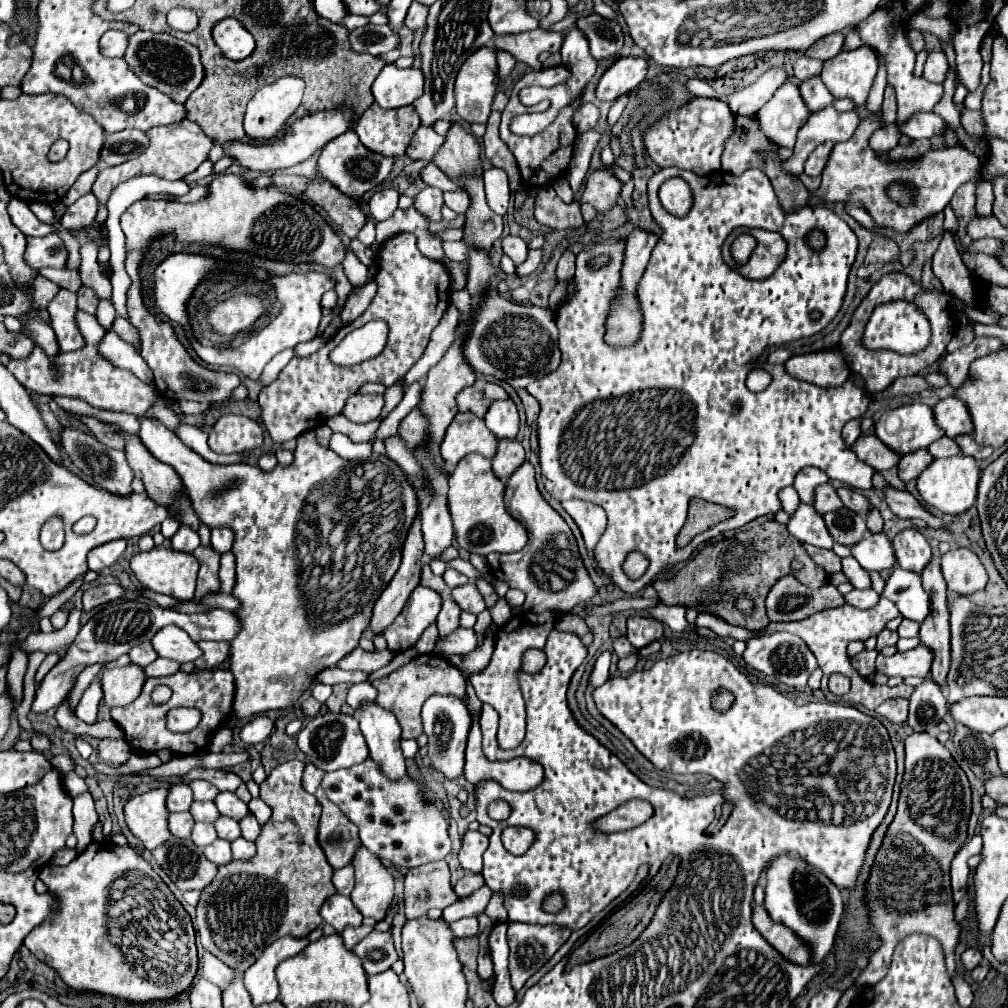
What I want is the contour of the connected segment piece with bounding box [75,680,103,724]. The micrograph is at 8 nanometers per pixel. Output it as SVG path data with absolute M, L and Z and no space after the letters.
M93 680L93 682L87 686L87 690L83 692L83 696L81 696L81 700L79 700L77 708L75 708L77 718L83 720L83 722L87 722L87 724L89 724L89 722L93 724L95 718L97 718L97 706L99 706L101 696L103 696L101 684L99 684L97 680Z

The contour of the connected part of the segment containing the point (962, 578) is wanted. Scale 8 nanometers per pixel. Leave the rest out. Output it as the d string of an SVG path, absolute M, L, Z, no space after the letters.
M953 548L941 558L941 572L947 582L947 588L955 594L973 594L983 590L987 584L987 572L969 548Z

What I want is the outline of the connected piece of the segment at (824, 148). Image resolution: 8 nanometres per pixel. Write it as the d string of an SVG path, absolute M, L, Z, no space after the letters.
M823 142L823 144L819 144L815 148L815 152L811 152L811 156L805 162L805 174L807 176L821 176L823 174L823 168L825 168L825 164L829 160L831 148L833 148L831 142Z

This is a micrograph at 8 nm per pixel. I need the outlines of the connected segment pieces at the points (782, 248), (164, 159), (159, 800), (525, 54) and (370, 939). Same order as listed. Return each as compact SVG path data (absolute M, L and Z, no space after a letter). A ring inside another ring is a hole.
M739 227L731 232L729 238L725 240L721 252L723 252L723 260L725 260L733 270L737 270L743 278L747 278L747 280L765 280L765 278L771 276L782 263L786 255L786 250L787 243L778 233L767 230L757 230L757 228ZM743 232L749 232L751 236L757 238L757 249L753 251L747 264L739 266L739 264L731 258L729 246L731 246L731 242L733 242L737 236L743 234Z
M181 120L169 126L159 126L159 128L151 128L145 132L149 138L149 146L145 148L145 152L141 152L135 160L127 160L125 164L113 166L113 168L105 168L99 172L95 184L93 184L93 194L99 200L99 204L107 204L111 192L121 184L127 182L135 176L145 176L145 174L153 174L165 180L179 180L179 176L187 176L191 172L195 172L199 168L201 162L207 160L207 154L213 146L213 140L191 120Z
M155 788L129 798L125 804L125 822L147 850L155 850L171 836L167 828L169 812L165 808L165 798L167 788Z
M535 28L531 32L523 32L519 36L493 36L491 46L509 52L515 60L529 64L531 68L539 70L541 62L537 56L541 52L559 52L563 42L563 32L547 32L543 28Z
M373 930L367 938L363 938L353 952L361 958L363 968L367 974L379 974L399 958L397 950L393 946L393 932L377 932Z

